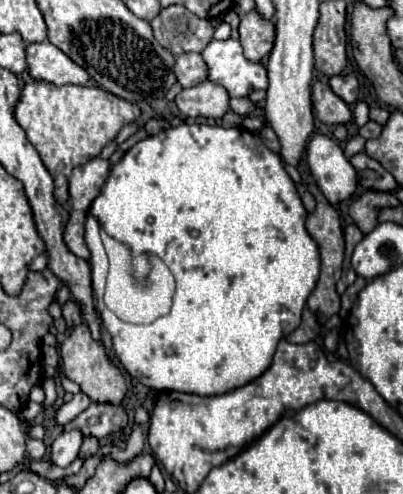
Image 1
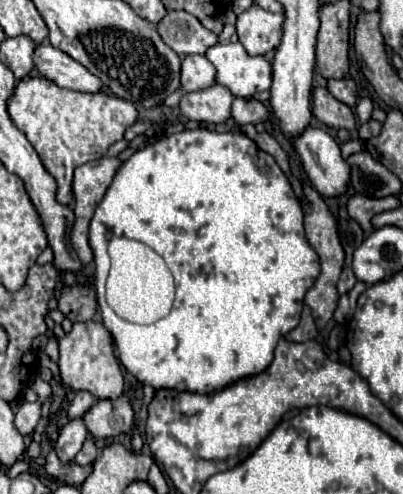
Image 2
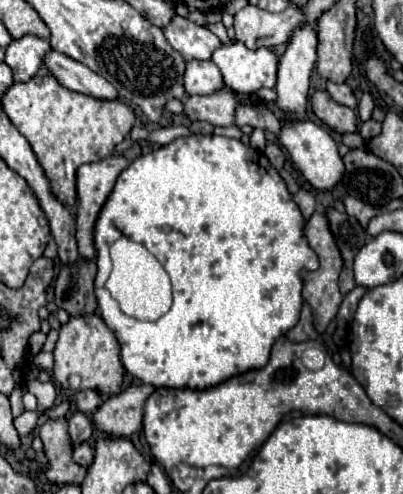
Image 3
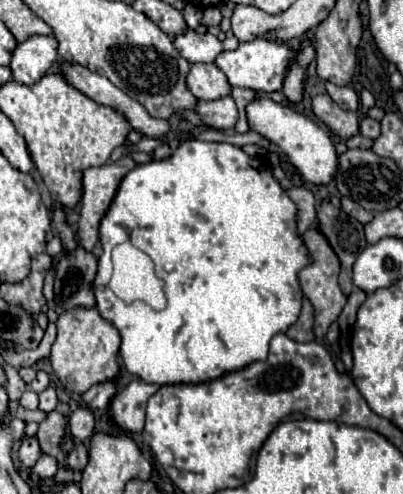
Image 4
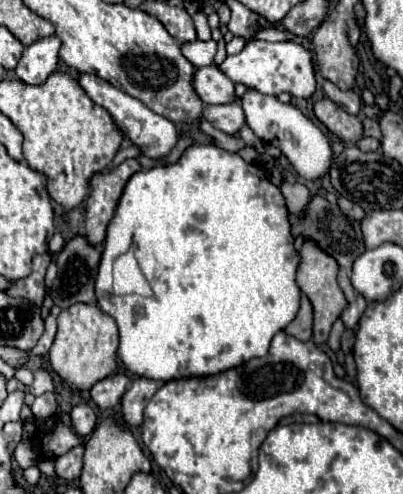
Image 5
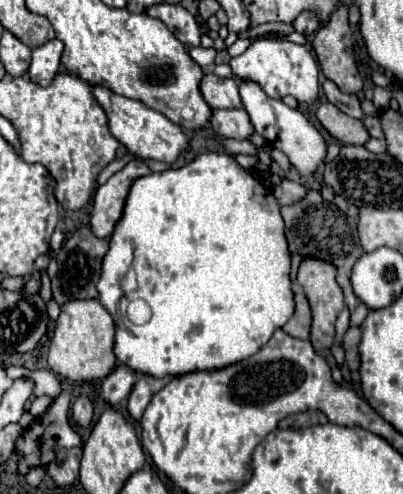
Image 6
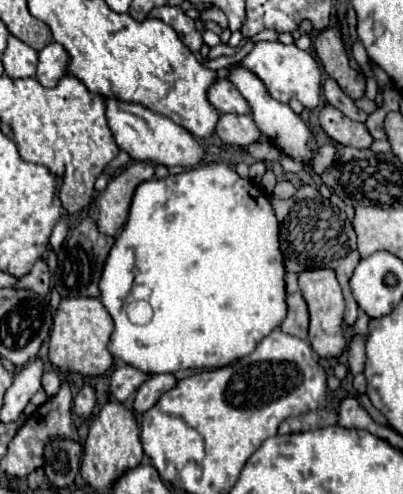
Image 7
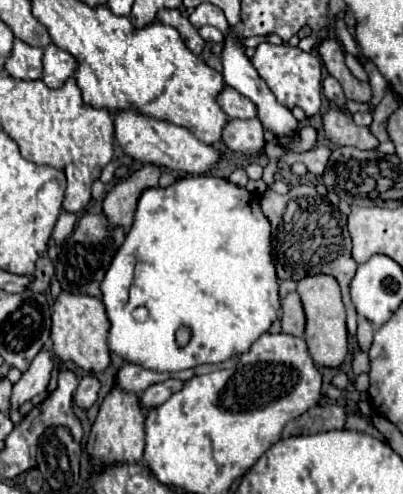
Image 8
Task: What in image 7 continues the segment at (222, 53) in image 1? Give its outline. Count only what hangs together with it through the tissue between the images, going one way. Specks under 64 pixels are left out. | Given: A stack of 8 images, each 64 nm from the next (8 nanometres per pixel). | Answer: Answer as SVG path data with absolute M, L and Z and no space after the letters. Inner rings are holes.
M256 42L250 54L240 60L242 68L254 72L266 86L272 98L278 102L288 102L290 98L298 98L308 110L316 108L320 102L320 66L312 58L310 52L296 48L296 44L280 44L280 42Z

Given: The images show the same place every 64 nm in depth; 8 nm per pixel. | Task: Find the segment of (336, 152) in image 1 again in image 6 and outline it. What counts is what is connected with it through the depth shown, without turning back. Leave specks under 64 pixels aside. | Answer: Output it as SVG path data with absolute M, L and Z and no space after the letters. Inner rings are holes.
M242 82L242 86L240 86L240 98L242 98L244 110L250 116L254 132L260 134L260 136L264 136L270 142L270 146L282 150L288 156L290 164L302 176L312 176L324 164L326 142L324 142L322 134L314 128L314 124L308 122L306 116L298 108L290 108L282 100L266 96L262 92L262 88L258 84L254 84L254 82Z

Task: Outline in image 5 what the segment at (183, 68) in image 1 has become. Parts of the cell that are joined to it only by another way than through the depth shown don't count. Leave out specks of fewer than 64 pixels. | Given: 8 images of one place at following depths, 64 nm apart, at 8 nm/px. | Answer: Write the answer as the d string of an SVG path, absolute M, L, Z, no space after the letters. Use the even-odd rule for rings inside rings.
M204 66L196 68L194 74L194 90L204 104L226 104L234 102L234 82L218 68L218 66Z

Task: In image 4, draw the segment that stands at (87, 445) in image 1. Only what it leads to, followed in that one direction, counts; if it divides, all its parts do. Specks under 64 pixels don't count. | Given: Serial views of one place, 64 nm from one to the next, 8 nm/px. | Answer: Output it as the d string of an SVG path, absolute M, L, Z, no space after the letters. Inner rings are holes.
M76 444L68 454L66 466L76 468L76 470L84 470L86 464L88 464L88 448L84 444Z

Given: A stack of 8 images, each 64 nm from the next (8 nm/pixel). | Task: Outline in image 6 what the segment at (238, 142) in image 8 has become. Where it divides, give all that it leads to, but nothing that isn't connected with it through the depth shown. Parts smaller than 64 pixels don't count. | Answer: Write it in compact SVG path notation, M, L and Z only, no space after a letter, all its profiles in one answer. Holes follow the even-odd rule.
M216 108L216 110L212 110L210 126L214 132L228 136L228 138L236 138L236 140L248 140L248 136L254 132L244 108Z

